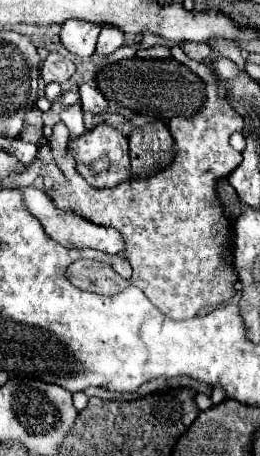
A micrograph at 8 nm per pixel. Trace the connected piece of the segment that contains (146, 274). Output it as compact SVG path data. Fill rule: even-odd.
M173 45L171 49L173 57L181 64L190 68L193 73L197 73L203 81L205 81L205 103L199 109L197 115L193 117L173 117L169 121L169 131L173 135L175 141L175 157L171 161L171 165L147 179L137 179L131 177L123 183L119 183L117 187L111 189L97 189L91 187L75 169L75 157L67 151L65 155L61 155L61 134L69 134L66 125L60 121L53 127L51 139L49 139L49 147L53 151L53 159L57 163L57 167L63 171L63 175L67 177L65 187L55 187L51 201L57 209L63 211L73 211L79 217L95 223L95 225L103 225L103 227L113 227L123 235L125 241L125 259L131 263L133 267L133 277L131 281L151 299L151 303L165 313L171 319L189 319L195 317L203 307L207 305L219 305L229 301L235 295L235 283L237 279L237 271L235 271L235 263L229 257L231 253L231 239L233 239L233 221L227 217L219 195L217 195L217 183L225 177L229 177L241 163L241 153L235 151L229 145L229 137L235 131L243 129L243 119L239 113L233 111L233 107L229 105L227 97L219 95L219 79L217 75L203 63L193 61L179 45Z

